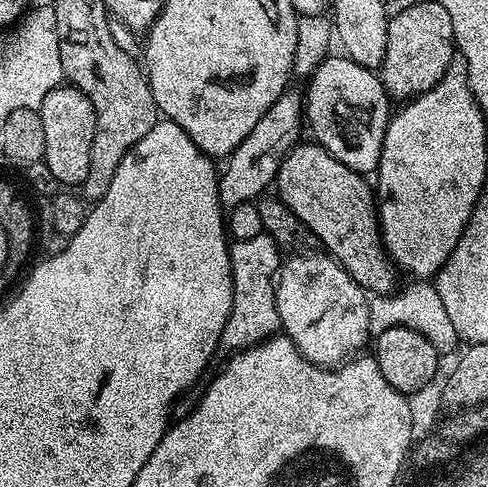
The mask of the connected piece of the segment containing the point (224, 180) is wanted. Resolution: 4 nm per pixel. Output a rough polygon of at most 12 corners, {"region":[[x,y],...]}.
{"region":[[288,89],[218,176],[222,210],[254,202],[305,129]]}

